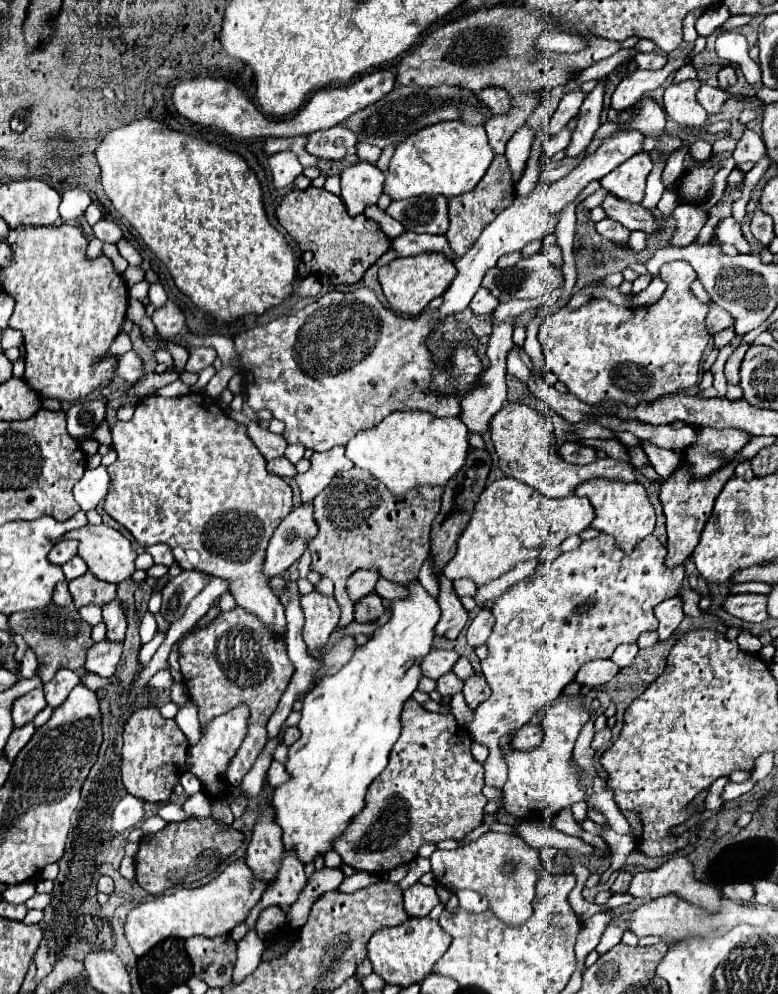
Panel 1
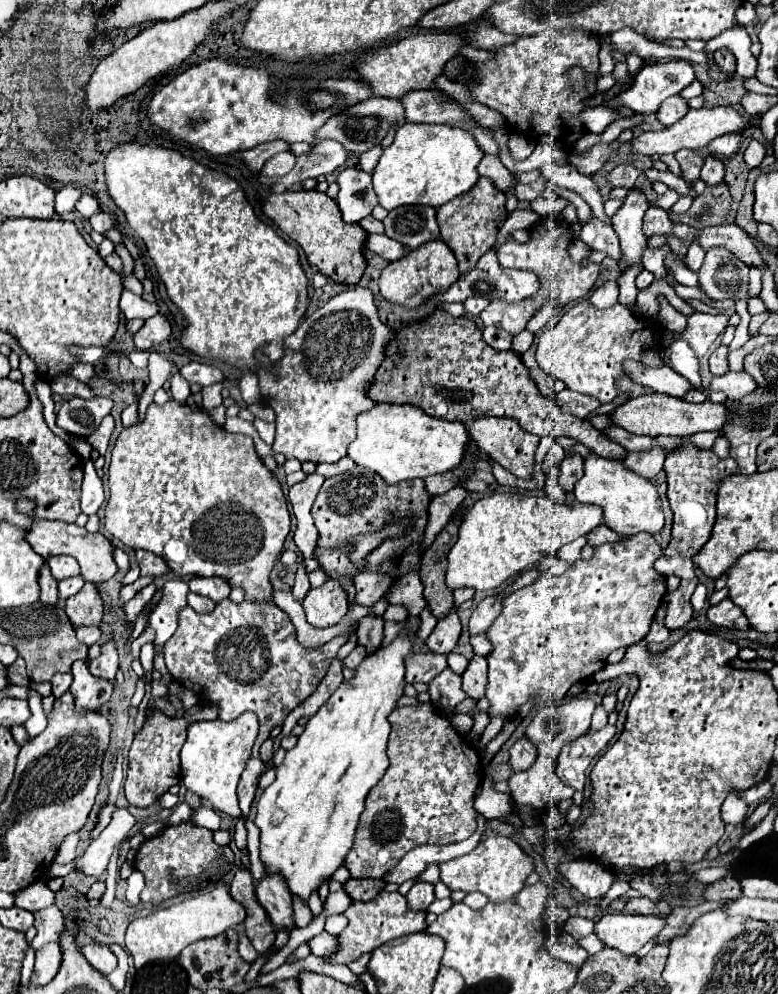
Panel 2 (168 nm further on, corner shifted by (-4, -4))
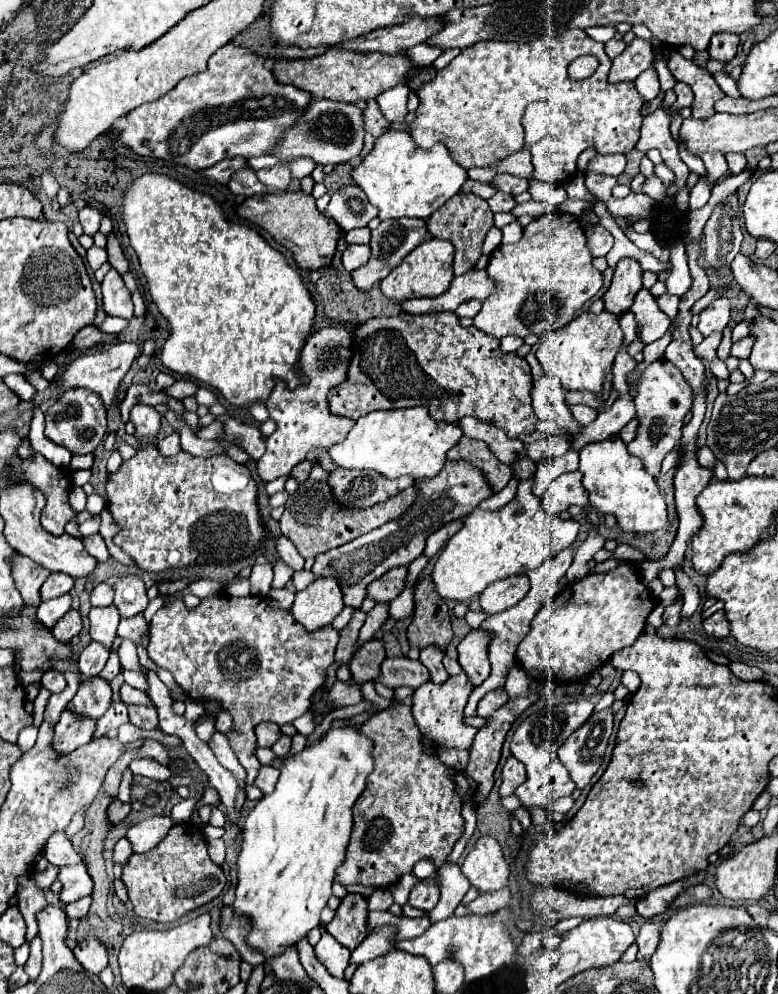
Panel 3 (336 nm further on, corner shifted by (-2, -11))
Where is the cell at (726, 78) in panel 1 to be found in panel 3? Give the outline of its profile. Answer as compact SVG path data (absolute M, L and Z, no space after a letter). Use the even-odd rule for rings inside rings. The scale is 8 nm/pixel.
M717 33L715 37L711 37L711 45L709 45L709 57L729 63L733 61L735 53L737 53L737 45L739 45L739 37L731 35L731 33Z

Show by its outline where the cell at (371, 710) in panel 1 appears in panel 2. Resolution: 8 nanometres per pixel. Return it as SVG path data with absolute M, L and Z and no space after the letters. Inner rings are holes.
M403 628L389 646L381 646L375 654L359 664L355 678L341 682L341 686L319 708L319 712L309 718L297 746L287 750L283 764L275 768L275 782L265 788L257 802L255 826L261 830L259 858L265 866L265 872L279 874L285 880L291 896L303 902L307 902L323 882L331 880L335 870L343 864L347 852L353 846L353 834L365 808L367 792L383 778L389 766L385 750L391 724L387 716L395 708L395 702L403 696L405 658L413 652L411 634L415 632L417 628Z

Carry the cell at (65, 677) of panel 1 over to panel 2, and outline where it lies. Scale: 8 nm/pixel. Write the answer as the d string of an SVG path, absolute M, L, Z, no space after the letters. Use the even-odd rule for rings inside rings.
M55 674L55 676L51 678L51 684L53 684L53 696L55 696L55 698L63 696L63 694L69 690L71 682L73 682L71 674Z

